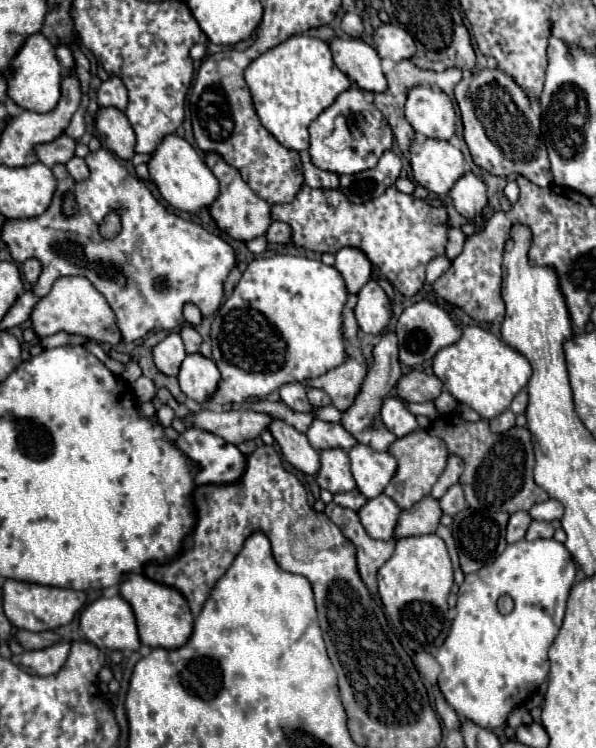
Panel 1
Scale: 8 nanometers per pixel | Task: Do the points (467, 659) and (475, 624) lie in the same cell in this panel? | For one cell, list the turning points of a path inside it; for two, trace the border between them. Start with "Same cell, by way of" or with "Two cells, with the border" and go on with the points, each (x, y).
Same cell, by way of (470, 642)

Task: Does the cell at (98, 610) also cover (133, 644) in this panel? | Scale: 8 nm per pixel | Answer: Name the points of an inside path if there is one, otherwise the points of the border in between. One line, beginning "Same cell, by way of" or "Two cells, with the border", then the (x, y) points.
Same cell, by way of (125, 613)

